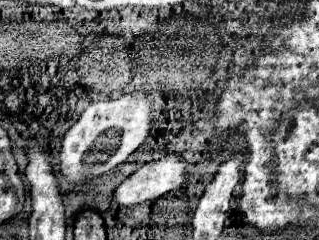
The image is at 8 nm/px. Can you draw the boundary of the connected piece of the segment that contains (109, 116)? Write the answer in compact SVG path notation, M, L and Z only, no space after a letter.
M144 90L122 94L118 100L102 100L90 104L62 138L60 174L70 184L80 184L88 182L90 178L102 176L108 170L116 168L118 164L126 162L126 158L150 134L150 122L152 122L150 110L152 100Z

